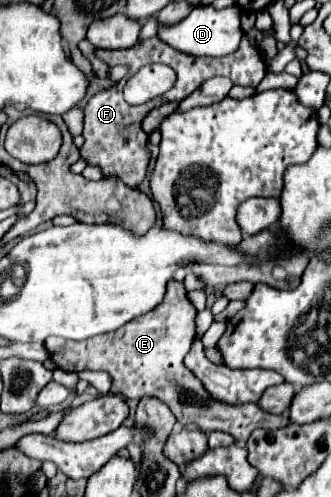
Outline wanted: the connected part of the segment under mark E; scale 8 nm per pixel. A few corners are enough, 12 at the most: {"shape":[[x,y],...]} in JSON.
{"shape":[[180,281],[112,333],[44,345],[62,371],[108,371],[178,423],[246,441],[292,421],[206,399],[184,367],[196,309]]}

